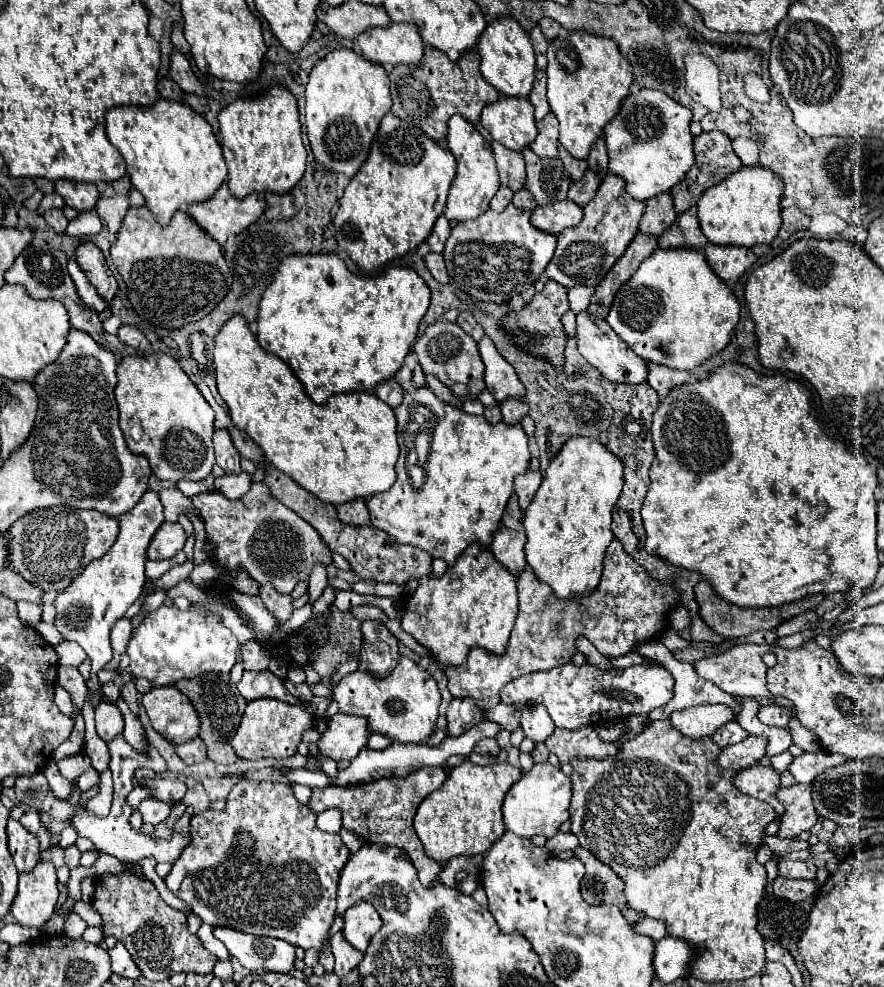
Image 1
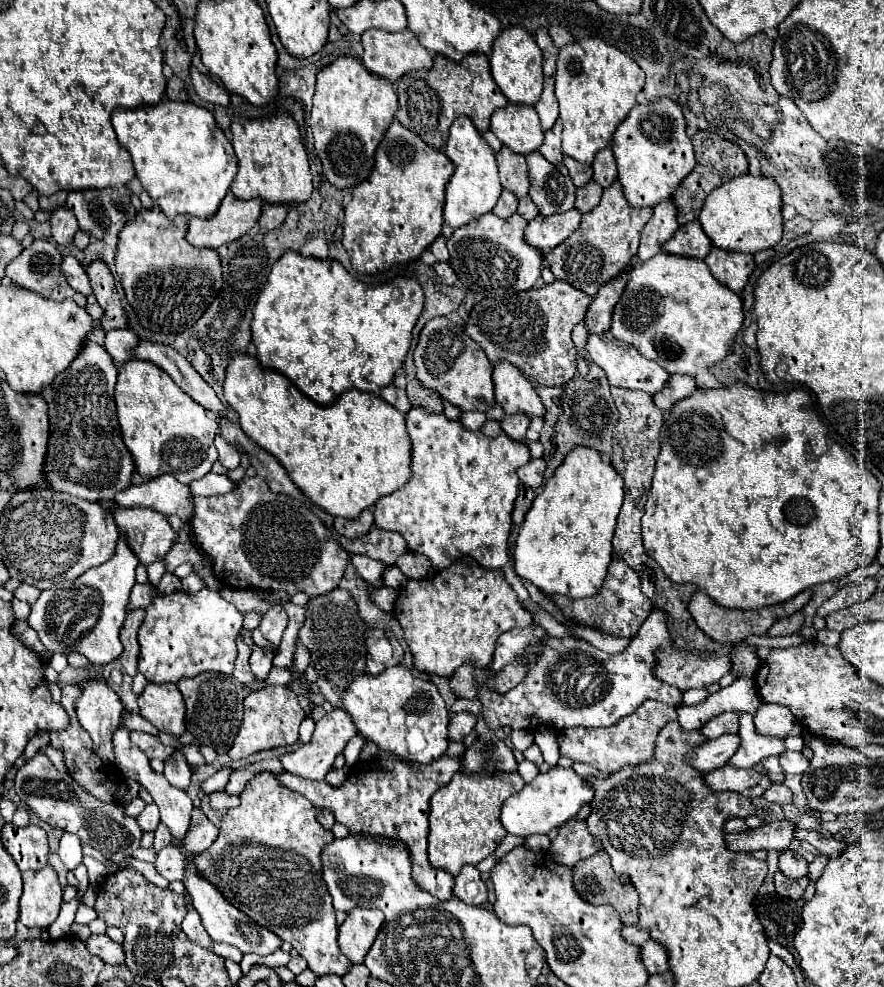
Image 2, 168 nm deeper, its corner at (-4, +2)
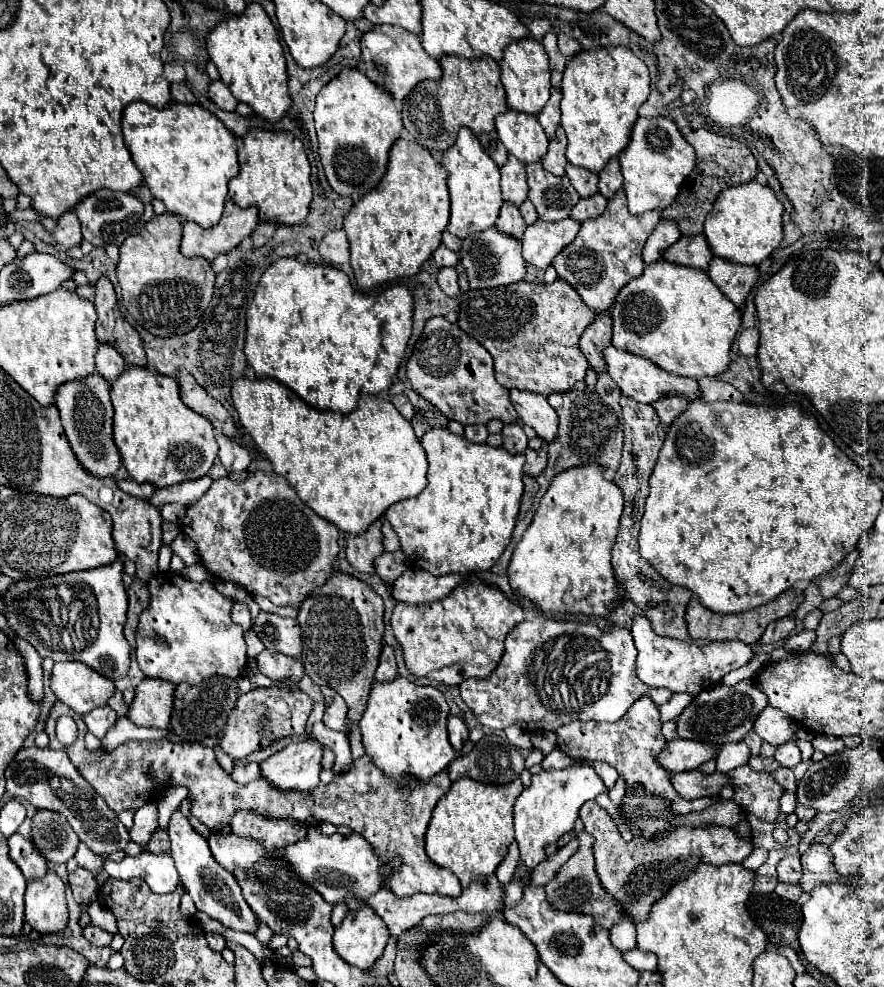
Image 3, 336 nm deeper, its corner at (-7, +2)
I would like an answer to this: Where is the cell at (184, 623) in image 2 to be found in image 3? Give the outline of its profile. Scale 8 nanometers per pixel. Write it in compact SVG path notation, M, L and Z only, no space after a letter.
M172 571L156 573L148 583L148 591L150 591L150 605L140 613L136 627L136 651L134 651L136 661L146 677L164 679L174 685L182 681L198 685L200 681L212 675L224 675L236 679L244 673L248 663L246 643L244 643L244 631L230 617L234 605L232 599L220 595L210 581L194 583Z

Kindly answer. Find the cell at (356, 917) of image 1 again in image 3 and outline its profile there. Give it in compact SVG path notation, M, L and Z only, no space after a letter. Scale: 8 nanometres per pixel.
M362 907L344 917L334 931L334 949L348 963L358 969L372 969L382 957L390 939L386 923L376 917L370 907Z

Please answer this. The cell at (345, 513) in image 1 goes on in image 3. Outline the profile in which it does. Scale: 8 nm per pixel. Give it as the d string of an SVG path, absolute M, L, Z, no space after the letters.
M376 521L362 535L348 535L346 537L346 559L360 573L374 575L374 559L384 551L380 525L382 523Z

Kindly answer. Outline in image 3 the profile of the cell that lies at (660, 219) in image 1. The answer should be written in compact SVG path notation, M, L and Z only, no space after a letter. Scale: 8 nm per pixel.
M660 221L656 225L656 229L652 231L652 235L646 241L644 247L644 263L656 263L662 259L662 253L680 239L680 231L678 231L678 223L676 221Z

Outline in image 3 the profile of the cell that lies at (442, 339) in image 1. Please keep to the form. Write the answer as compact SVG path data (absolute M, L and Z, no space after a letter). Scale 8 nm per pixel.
M432 317L424 325L406 363L406 377L420 397L432 403L446 419L458 421L460 425L486 425L492 419L500 419L502 423L518 421L508 399L508 389L494 379L494 363L488 351L444 317Z

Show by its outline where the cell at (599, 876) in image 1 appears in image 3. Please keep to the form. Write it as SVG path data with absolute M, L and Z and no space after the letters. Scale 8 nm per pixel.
M586 831L580 833L580 847L578 847L578 851L556 871L556 877L550 883L544 885L544 891L546 891L546 899L548 899L548 903L552 907L556 907L560 911L572 911L572 913L590 915L604 929L610 929L614 923L622 921L620 905L616 903L616 899L610 899L610 895L600 885L600 879L598 879L596 869L594 869L592 839L590 839L590 835Z

